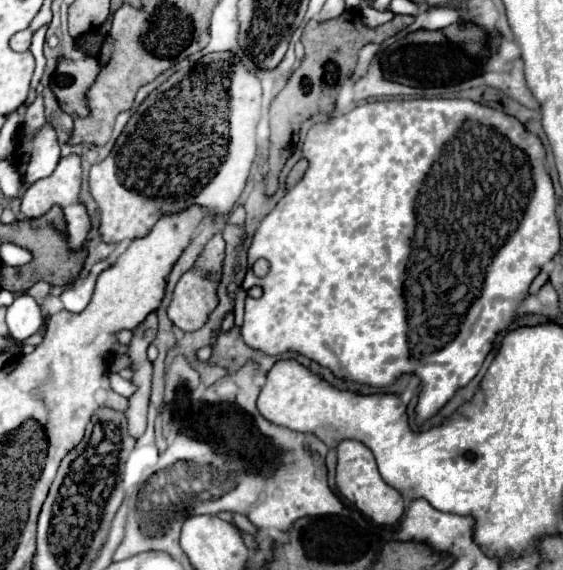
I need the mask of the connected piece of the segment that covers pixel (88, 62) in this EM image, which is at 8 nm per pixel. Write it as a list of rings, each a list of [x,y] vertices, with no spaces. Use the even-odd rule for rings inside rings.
[[[85,56],[81,60],[65,60],[61,58],[57,62],[55,74],[51,76],[51,90],[61,106],[63,112],[71,116],[85,116],[85,92],[95,82],[99,74],[99,62],[91,56]]]

